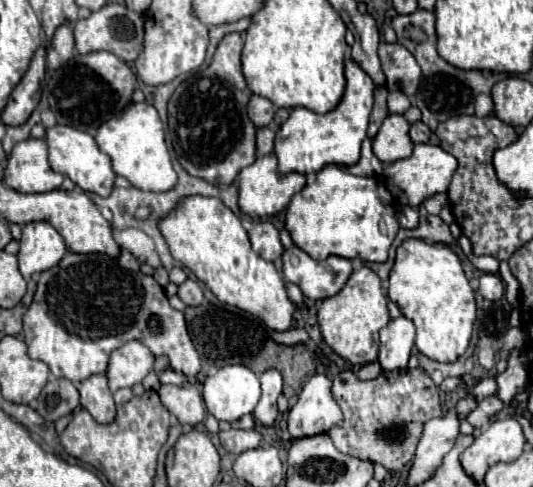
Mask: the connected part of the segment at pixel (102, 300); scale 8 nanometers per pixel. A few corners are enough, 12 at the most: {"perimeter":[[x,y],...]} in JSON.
{"perimeter":[[122,249],[40,273],[28,355],[78,383],[132,337],[200,373],[184,313]]}

